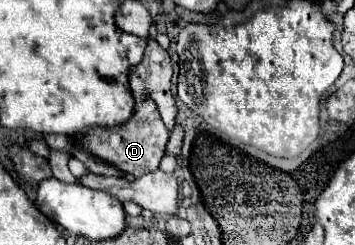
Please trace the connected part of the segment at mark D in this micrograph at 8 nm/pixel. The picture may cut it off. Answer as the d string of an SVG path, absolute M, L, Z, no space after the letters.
M144 97L142 101L136 101L134 113L128 119L128 123L116 125L116 127L90 127L72 137L74 137L74 143L86 153L90 153L92 157L124 173L132 173L134 177L140 177L148 171L158 169L168 143L168 129L162 123L154 103L150 103L150 97Z

